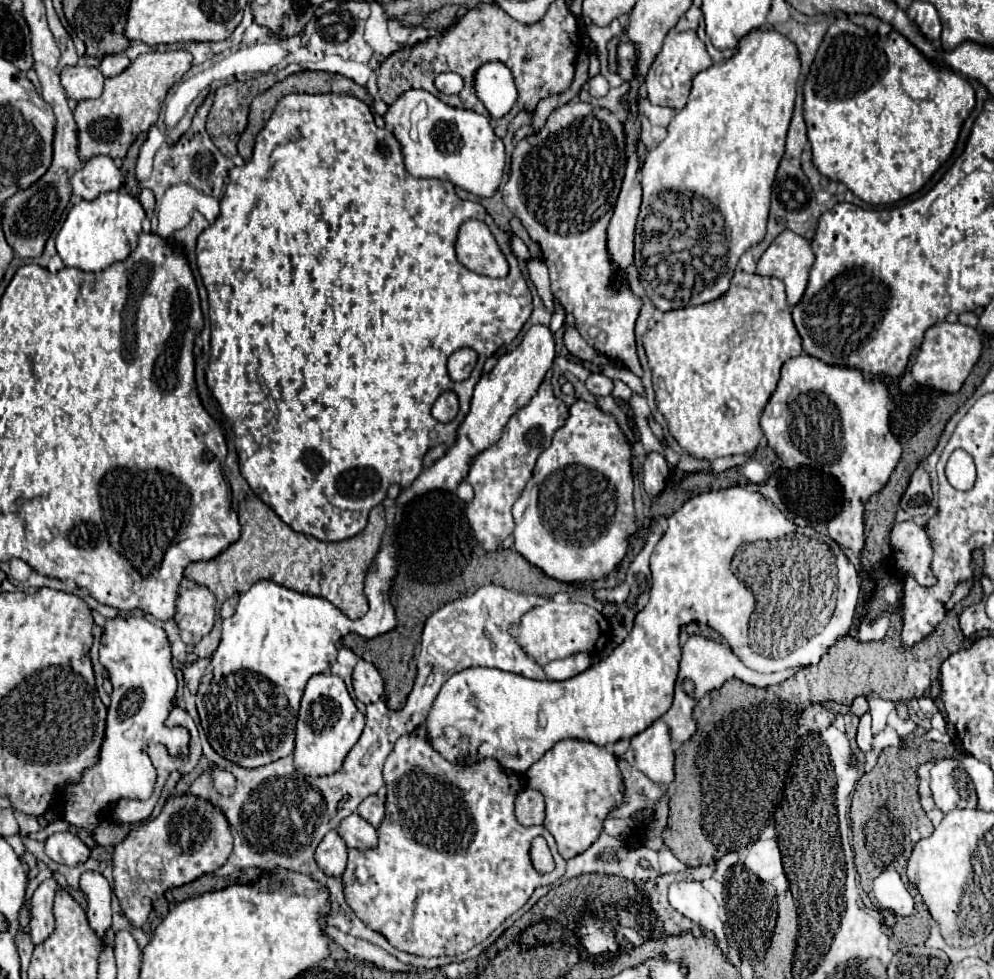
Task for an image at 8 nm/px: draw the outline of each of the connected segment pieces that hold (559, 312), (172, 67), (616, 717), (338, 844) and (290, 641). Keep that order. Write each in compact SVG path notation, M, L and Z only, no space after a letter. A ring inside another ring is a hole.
M553 297L553 301L555 301L555 313L553 313L553 319L551 319L551 327L553 327L553 331L559 331L565 323L565 309L561 307L561 303L555 297Z
M187 49L171 51L149 51L139 55L121 75L105 79L101 97L81 101L75 109L77 133L79 133L79 157L83 161L107 155L111 159L123 159L131 143L139 133L147 133L155 125L167 91L181 81L191 69L193 55Z
M729 487L695 495L669 517L669 527L651 555L653 585L649 603L641 613L637 613L635 627L629 633L629 641L623 641L607 659L565 681L535 681L489 667L469 667L461 673L451 675L435 697L425 721L429 743L447 761L457 765L471 765L485 757L491 757L507 773L525 773L555 743L563 739L587 739L605 747L613 745L619 739L633 737L647 729L671 707L681 659L679 627L691 621L701 621L713 627L721 637L727 639L731 651L749 669L761 673L819 663L821 655L839 637L849 633L861 583L857 569L843 551L835 551L837 577L833 577L833 553L829 553L829 541L833 539L827 533L821 533L813 527L801 527L801 533L793 533L793 523L777 509L771 499L763 497L757 491ZM453 729L459 733L457 739L449 739L449 733Z
M329 831L315 849L315 861L325 875L341 877L347 865L347 851L349 849L337 831Z
M387 545L375 557L375 571L365 577L364 593L368 600L369 610L361 619L345 617L335 605L323 597L313 597L305 593L291 591L273 581L257 581L247 593L241 593L237 609L231 619L223 621L223 637L217 651L207 665L201 685L197 689L197 711L201 725L207 733L213 749L243 765L243 767L261 767L281 757L293 753L295 747L295 723L299 713L299 701L303 697L305 683L311 675L327 673L336 662L338 650L336 642L349 633L361 637L377 637L395 629L395 609L391 605L391 585L397 571L397 549Z

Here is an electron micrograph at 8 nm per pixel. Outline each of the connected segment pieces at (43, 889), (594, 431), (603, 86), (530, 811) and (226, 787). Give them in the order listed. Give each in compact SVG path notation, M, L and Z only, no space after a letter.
M45 879L33 893L31 899L31 941L33 945L39 945L47 937L51 937L55 929L55 919L53 919L53 897L55 897L57 881L55 879Z
M577 401L575 405L569 407L569 417L565 421L565 425L561 429L557 429L553 443L547 451L541 453L541 457L537 459L537 465L533 469L533 477L529 479L529 483L525 485L521 497L517 499L517 503L513 505L513 517L515 517L515 549L535 567L543 569L549 577L557 579L557 581L565 581L565 583L585 583L585 581L597 581L601 577L605 577L607 573L611 573L617 563L625 557L627 553L627 545L629 545L629 537L637 531L635 525L635 509L633 509L633 471L631 471L631 449L629 443L621 431L621 427L617 425L615 417L603 413L595 403L587 403L587 401Z
M599 73L599 75L595 75L595 77L591 77L589 81L587 81L587 85L589 85L589 93L593 95L593 97L603 97L603 95L607 95L607 91L609 91L609 83L607 83L607 79Z
M523 789L515 799L515 817L521 825L543 825L545 803L543 795L533 789Z
M209 765L209 775L211 775L211 779L213 779L213 789L215 789L217 793L221 793L221 795L233 793L233 789L235 789L235 777L233 777L227 769Z

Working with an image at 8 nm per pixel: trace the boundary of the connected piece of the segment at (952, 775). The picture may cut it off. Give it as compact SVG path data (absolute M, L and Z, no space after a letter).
M941 759L931 769L931 791L937 807L947 813L951 809L975 809L977 793L959 759Z

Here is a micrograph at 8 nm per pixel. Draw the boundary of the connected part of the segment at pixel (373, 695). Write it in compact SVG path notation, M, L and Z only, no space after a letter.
M359 659L353 669L353 689L361 703L373 703L383 695L383 679L373 663Z

